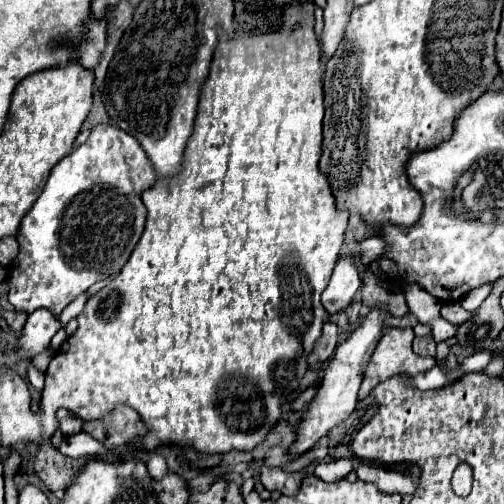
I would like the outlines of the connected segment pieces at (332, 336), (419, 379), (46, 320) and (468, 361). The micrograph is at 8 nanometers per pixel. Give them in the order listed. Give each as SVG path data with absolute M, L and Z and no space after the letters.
M337 324L323 326L323 334L321 334L313 354L309 356L309 366L311 368L315 368L319 362L325 362L333 356L335 348L337 348L337 338L339 338L339 326Z
M433 366L431 370L421 374L421 376L415 376L413 382L415 382L415 386L417 386L419 390L439 390L439 388L451 384L453 378L451 378L451 374L447 372L447 368L443 368L443 366Z
M39 308L37 312L29 314L23 326L23 336L19 340L19 348L21 348L19 358L33 358L35 354L47 350L49 340L59 328L61 328L59 316L53 316L47 308Z
M483 350L483 352L475 352L471 356L467 356L461 364L459 364L459 370L461 374L469 374L469 372L480 372L487 368L487 365L491 361L492 352Z

